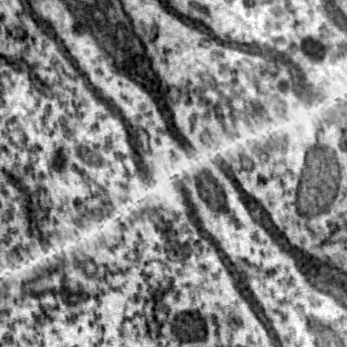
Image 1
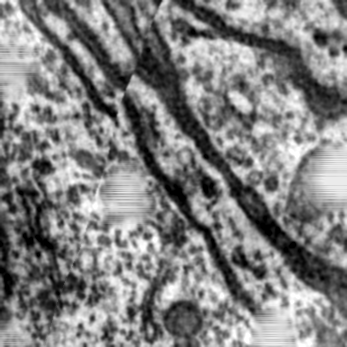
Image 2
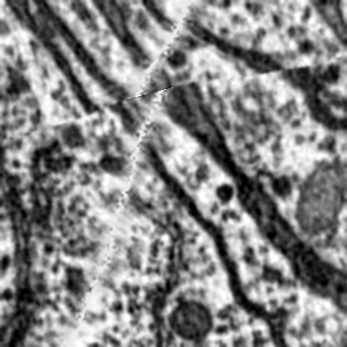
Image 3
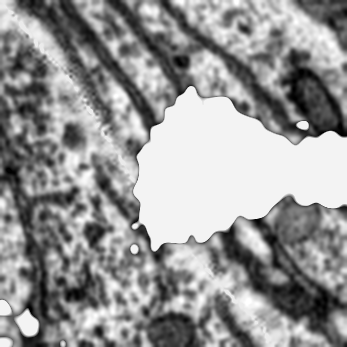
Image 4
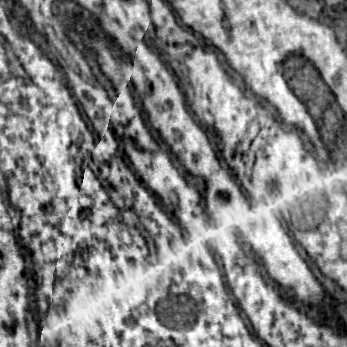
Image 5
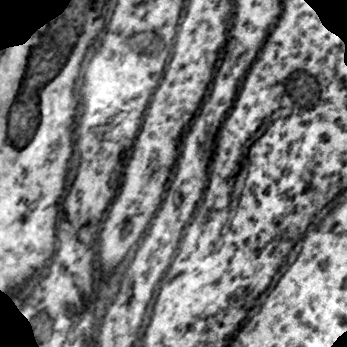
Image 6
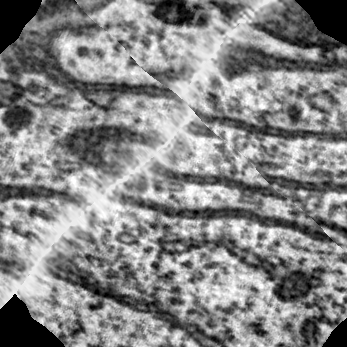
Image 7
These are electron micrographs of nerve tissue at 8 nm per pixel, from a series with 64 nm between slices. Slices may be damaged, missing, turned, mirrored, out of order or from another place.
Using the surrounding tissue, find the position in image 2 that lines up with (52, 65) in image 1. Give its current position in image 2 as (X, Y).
(56, 71)

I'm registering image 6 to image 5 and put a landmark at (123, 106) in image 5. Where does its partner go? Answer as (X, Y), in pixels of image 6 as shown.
(155, 244)

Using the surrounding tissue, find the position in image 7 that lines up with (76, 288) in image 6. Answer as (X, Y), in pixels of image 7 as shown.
(42, 117)

